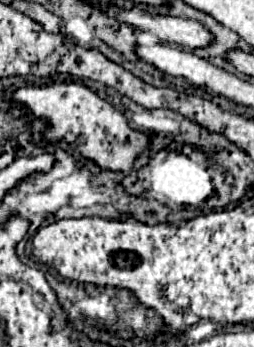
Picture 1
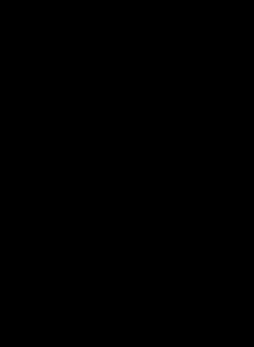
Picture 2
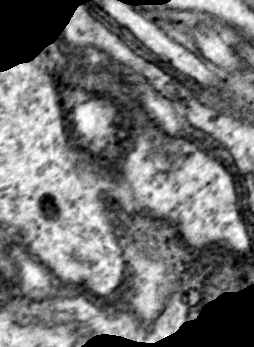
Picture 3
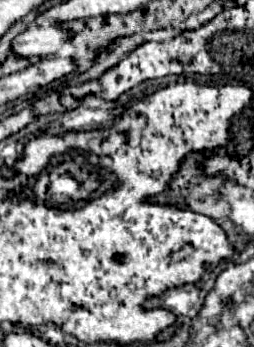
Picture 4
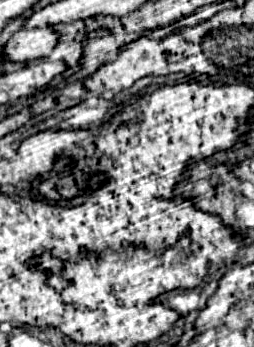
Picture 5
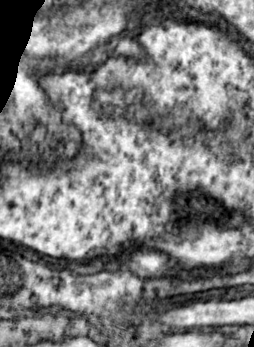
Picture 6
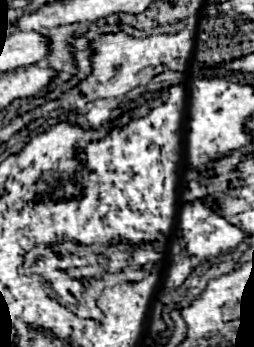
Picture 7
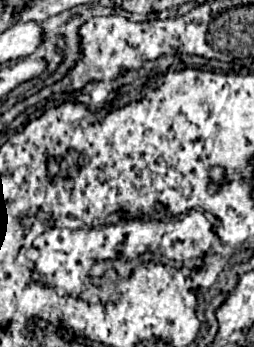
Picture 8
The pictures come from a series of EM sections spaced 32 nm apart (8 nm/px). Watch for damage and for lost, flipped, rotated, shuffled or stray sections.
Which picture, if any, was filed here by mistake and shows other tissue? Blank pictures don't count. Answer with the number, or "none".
none

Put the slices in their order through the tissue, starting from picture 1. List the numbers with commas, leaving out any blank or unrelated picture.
1, 3, 4, 5, 6, 7, 8

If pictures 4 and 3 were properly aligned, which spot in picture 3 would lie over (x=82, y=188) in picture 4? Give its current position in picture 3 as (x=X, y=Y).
(x=92, y=135)

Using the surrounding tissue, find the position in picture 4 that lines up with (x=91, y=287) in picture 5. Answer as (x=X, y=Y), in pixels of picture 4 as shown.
(x=91, y=287)

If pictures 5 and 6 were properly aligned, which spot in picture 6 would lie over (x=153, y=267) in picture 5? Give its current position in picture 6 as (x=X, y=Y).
(x=147, y=95)

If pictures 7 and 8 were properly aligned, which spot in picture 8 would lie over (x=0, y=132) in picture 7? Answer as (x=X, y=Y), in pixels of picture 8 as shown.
(x=2, y=117)

